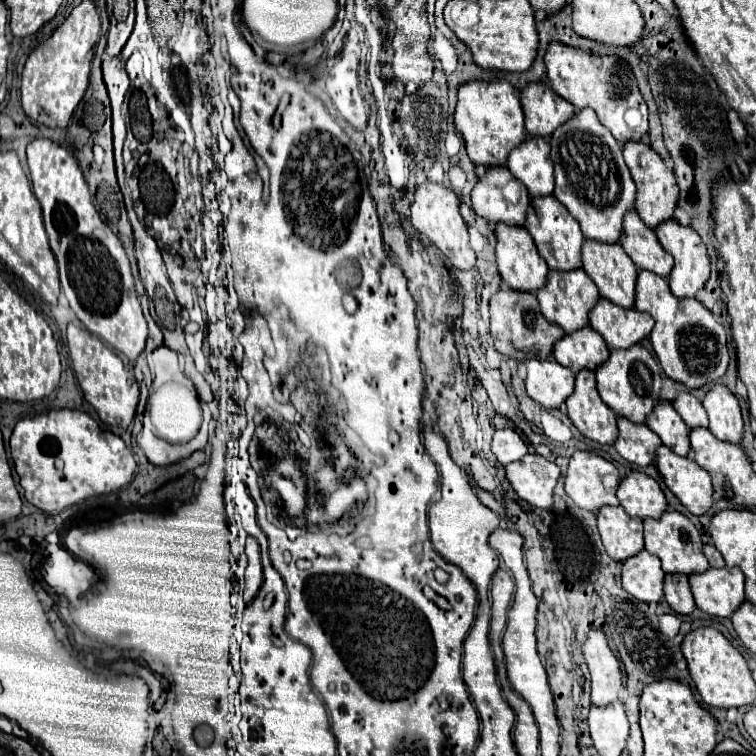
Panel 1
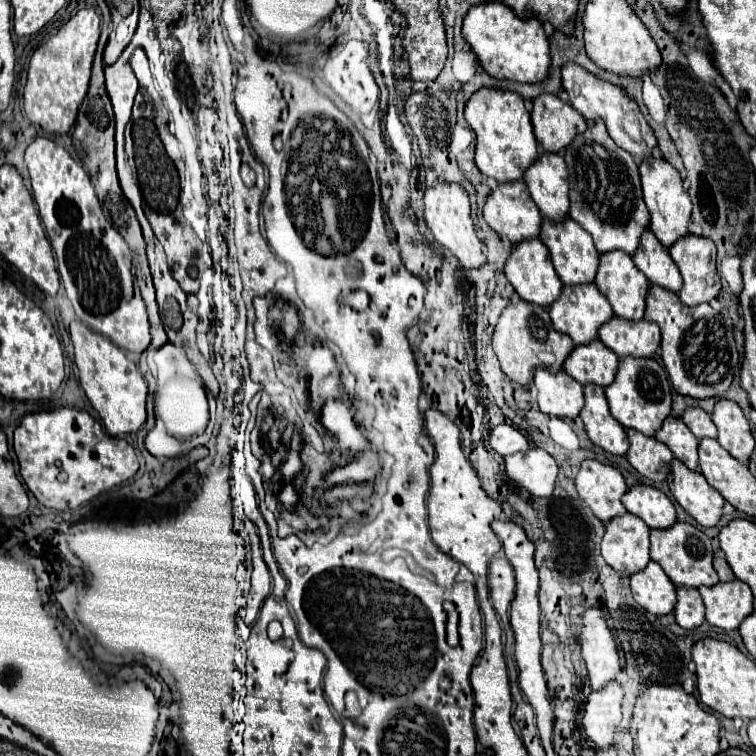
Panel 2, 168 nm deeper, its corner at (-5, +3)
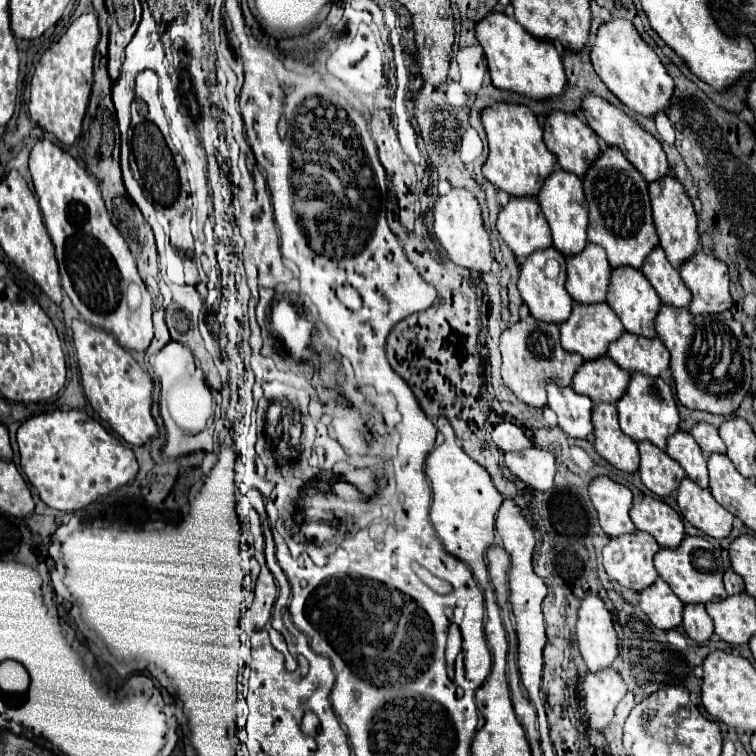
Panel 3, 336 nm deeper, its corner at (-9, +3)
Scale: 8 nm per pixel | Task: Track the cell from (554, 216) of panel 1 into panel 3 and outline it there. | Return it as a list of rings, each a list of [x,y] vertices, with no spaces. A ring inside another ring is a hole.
[[[588,244],[582,254],[568,258],[566,264],[568,264],[566,290],[574,302],[580,304],[606,302],[612,268],[608,266],[602,246]]]

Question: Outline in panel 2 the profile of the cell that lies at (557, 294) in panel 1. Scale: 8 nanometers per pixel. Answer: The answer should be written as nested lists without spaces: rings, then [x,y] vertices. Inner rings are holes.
[[[594,282],[592,286],[564,286],[560,298],[552,302],[552,306],[548,306],[548,312],[550,312],[554,328],[568,334],[576,346],[592,342],[598,336],[598,328],[614,316],[608,300],[604,298],[604,294],[600,294]]]

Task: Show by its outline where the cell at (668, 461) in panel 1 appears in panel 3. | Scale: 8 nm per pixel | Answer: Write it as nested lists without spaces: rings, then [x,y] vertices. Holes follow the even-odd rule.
[[[684,478],[678,488],[678,506],[682,516],[710,538],[728,538],[734,516],[724,510],[710,494],[690,478]]]

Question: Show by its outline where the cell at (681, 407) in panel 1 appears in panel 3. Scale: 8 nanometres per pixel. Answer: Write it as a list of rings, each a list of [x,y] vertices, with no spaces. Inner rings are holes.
[[[706,422],[696,424],[690,434],[694,436],[694,440],[700,444],[700,450],[710,456],[710,454],[726,454],[726,446],[722,442],[722,438],[718,436],[718,430]]]

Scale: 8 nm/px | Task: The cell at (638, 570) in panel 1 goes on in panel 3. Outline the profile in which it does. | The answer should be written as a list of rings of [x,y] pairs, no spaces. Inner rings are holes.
[[[662,578],[640,592],[640,608],[660,630],[674,630],[682,624],[684,604]]]

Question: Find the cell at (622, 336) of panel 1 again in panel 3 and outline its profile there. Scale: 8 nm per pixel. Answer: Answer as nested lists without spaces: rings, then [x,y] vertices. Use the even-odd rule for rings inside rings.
[[[624,332],[620,340],[610,344],[608,356],[612,356],[612,360],[630,374],[660,376],[670,364],[670,354],[660,338],[648,340],[630,332]]]

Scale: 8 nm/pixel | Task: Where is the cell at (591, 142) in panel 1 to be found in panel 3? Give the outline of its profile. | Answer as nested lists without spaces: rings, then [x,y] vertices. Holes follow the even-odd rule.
[[[604,148],[600,158],[590,166],[582,184],[590,208],[588,240],[606,250],[612,268],[632,266],[640,270],[644,258],[658,246],[658,234],[652,222],[648,198],[648,182],[644,182],[640,172],[628,164],[618,148]]]

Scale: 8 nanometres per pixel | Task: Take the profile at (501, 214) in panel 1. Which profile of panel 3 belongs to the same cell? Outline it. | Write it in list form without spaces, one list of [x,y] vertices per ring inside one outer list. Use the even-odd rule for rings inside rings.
[[[510,198],[498,214],[496,228],[518,258],[552,246],[548,222],[534,198]]]

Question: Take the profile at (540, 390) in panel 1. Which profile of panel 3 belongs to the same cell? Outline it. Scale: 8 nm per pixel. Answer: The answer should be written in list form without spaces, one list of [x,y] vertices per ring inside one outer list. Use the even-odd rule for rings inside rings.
[[[548,384],[548,406],[558,416],[560,428],[570,438],[588,438],[594,430],[592,426],[592,400],[576,394],[572,388],[560,388]]]

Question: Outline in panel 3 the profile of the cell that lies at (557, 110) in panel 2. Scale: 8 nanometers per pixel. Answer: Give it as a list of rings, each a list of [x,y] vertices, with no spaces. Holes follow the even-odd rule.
[[[552,112],[546,118],[546,126],[544,126],[544,142],[548,146],[548,150],[552,154],[556,154],[558,164],[562,170],[576,174],[578,178],[584,178],[584,174],[588,172],[588,166],[592,166],[592,162],[600,156],[602,146],[598,142],[596,132],[590,126],[584,126],[584,122],[576,116],[576,114],[566,114],[566,112]]]

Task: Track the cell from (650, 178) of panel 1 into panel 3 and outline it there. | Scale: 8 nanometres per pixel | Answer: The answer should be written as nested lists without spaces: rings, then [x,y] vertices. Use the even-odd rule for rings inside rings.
[[[668,174],[666,178],[660,178],[650,184],[650,200],[652,200],[652,216],[654,216],[654,228],[660,236],[660,246],[666,252],[670,264],[674,268],[680,268],[692,254],[698,250],[698,232],[696,232],[696,212],[694,206],[684,192],[684,186]]]

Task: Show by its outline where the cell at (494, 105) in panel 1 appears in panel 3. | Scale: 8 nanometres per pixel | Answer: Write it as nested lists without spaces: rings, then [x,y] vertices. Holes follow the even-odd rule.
[[[492,104],[482,110],[482,124],[488,136],[488,160],[482,168],[484,178],[508,196],[538,196],[544,180],[556,170],[556,156],[542,140],[542,128],[528,106],[522,104]]]

